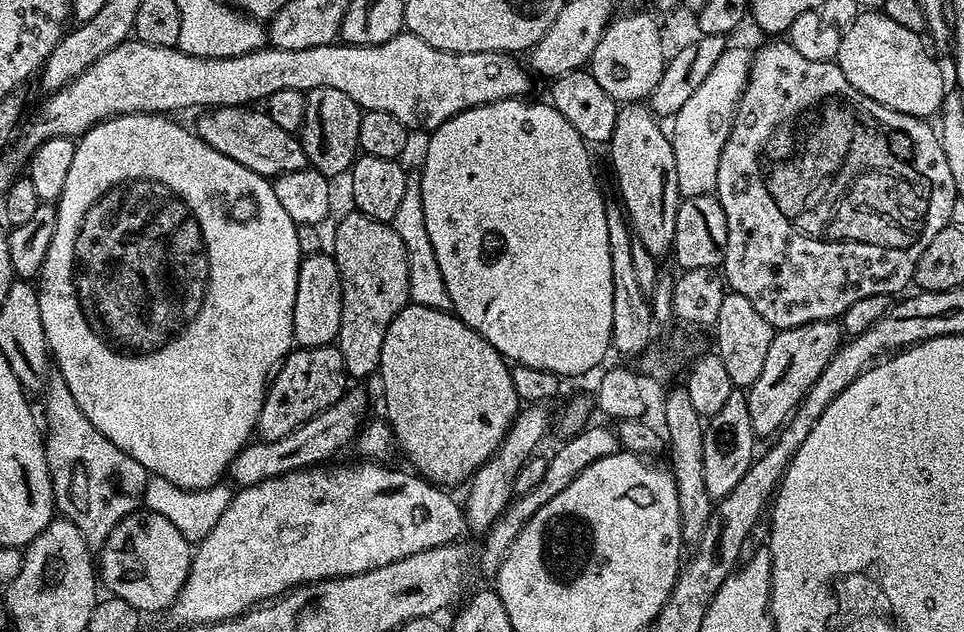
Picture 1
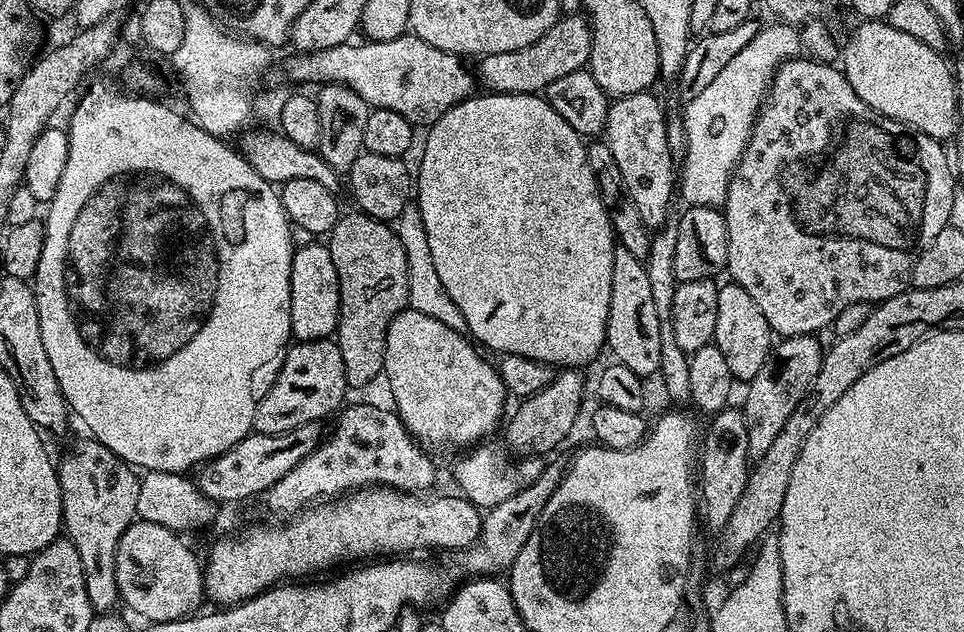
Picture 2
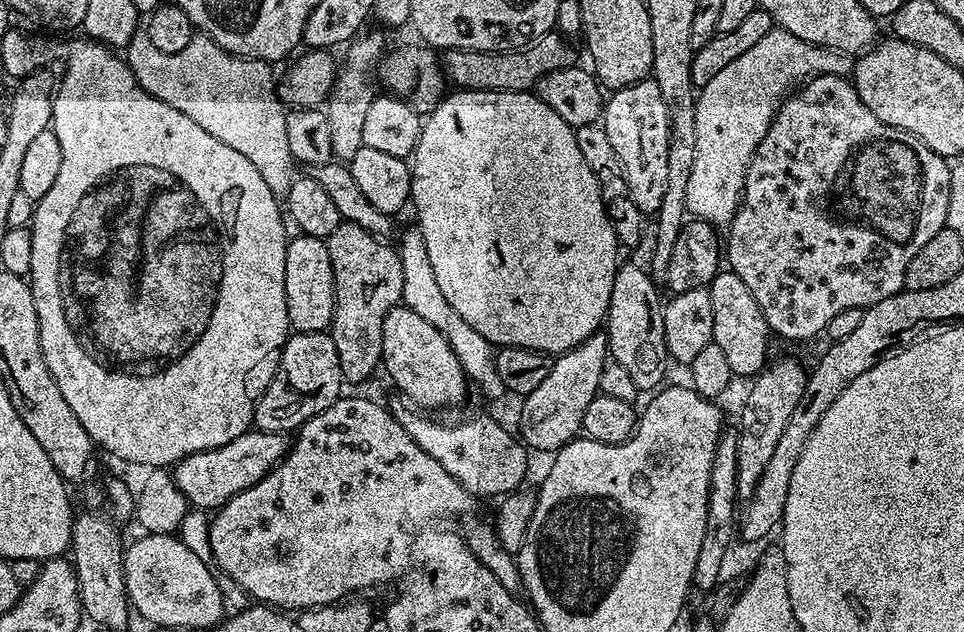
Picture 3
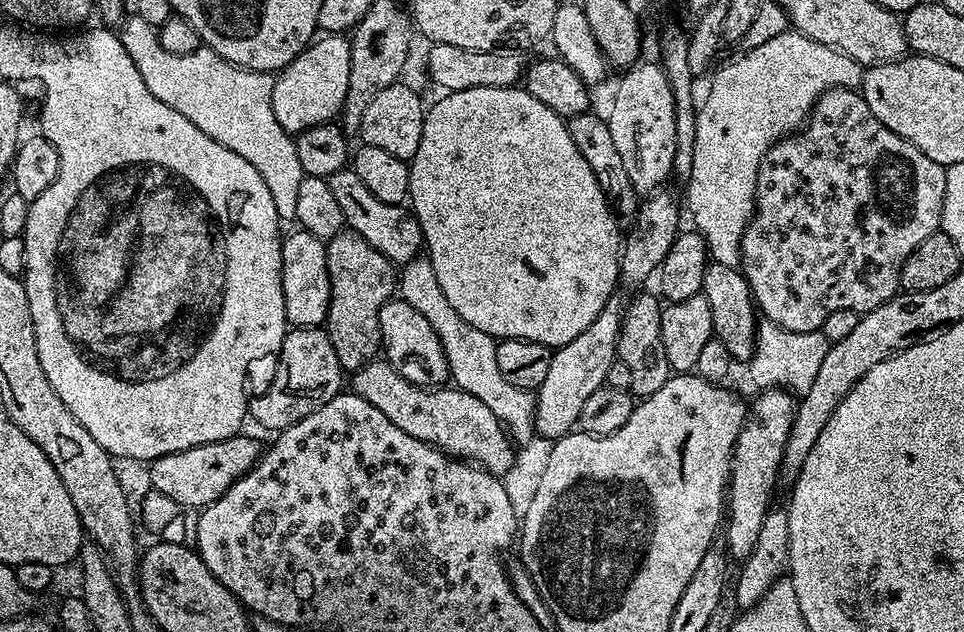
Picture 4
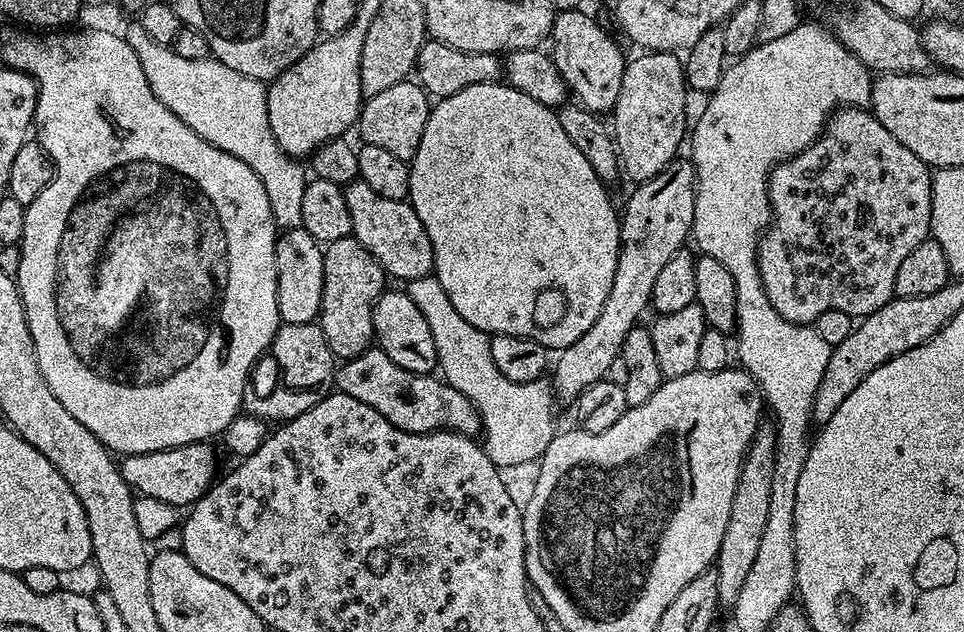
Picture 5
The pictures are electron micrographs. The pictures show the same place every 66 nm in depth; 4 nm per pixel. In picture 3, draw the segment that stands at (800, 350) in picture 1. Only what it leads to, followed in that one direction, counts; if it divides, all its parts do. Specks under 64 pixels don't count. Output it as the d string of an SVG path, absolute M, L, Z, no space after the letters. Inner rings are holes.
M784 356L781 360L773 359L751 381L752 389L748 392L748 401L740 408L740 428L738 435L738 474L736 485L740 500L751 500L762 472L774 455L774 446L778 446L778 438L786 431L786 422L790 422L790 414L794 414L794 406L798 406L798 398L806 390L809 369L803 368L792 356Z

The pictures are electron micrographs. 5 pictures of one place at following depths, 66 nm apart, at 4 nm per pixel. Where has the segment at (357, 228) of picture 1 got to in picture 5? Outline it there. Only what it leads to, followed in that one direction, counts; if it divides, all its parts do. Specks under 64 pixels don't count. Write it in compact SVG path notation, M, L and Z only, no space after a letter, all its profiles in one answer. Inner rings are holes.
M355 236L338 238L324 248L324 285L318 323L337 361L353 360L373 347L374 306L386 290L384 280L384 268Z

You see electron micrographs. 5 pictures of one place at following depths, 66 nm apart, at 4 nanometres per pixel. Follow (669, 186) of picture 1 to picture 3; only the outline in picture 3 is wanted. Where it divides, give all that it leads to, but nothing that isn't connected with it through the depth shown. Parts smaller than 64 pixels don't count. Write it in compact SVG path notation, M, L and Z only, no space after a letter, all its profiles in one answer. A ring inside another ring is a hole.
M652 78L639 80L625 88L617 88L607 97L604 105L602 123L610 143L614 146L614 154L618 154L618 162L622 166L622 174L626 178L628 196L645 214L656 214L662 206L662 196L666 191L667 174L667 140L668 122L667 108L662 100L662 93Z

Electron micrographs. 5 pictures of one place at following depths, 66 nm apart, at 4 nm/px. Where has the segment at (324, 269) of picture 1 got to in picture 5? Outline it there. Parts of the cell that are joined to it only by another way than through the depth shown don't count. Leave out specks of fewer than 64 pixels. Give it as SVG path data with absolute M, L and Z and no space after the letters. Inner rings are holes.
M304 227L281 231L276 238L278 314L286 324L311 324L319 317L324 285L324 248Z

